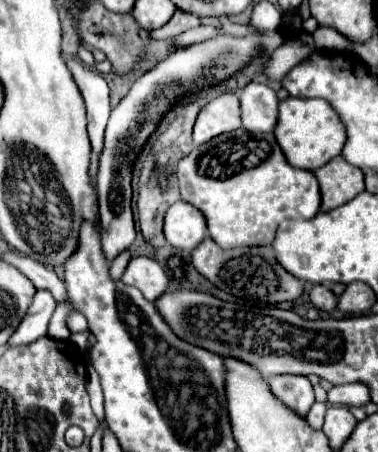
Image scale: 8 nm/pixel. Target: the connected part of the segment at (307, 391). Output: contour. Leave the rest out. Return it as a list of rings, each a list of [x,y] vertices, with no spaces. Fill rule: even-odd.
[[[272,376],[268,378],[270,392],[300,418],[308,416],[314,404],[314,390],[306,376]]]

